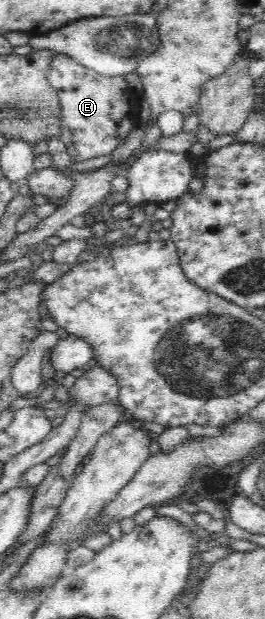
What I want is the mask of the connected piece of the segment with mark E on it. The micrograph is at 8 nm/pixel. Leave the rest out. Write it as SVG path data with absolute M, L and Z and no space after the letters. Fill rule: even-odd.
M61 53L52 61L48 81L62 106L59 138L72 162L111 154L118 144L125 142L130 130L141 124L140 93L129 87L124 75L104 77Z

